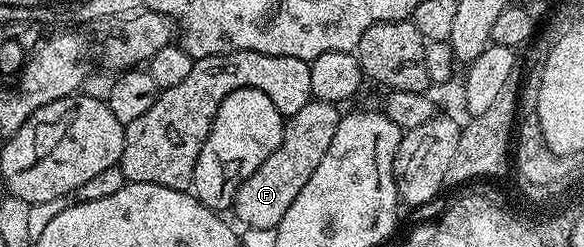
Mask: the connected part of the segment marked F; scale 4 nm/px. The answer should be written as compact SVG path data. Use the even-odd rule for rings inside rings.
M310 99L299 113L285 119L285 132L279 141L279 149L239 185L237 196L233 198L232 214L242 219L245 227L259 229L276 229L279 221L283 221L283 213L291 209L291 201L299 197L303 185L315 173L319 161L323 161L323 153L327 153L327 145L331 145L331 137L335 137L335 129L339 129L342 112L338 104L324 103L322 99Z

